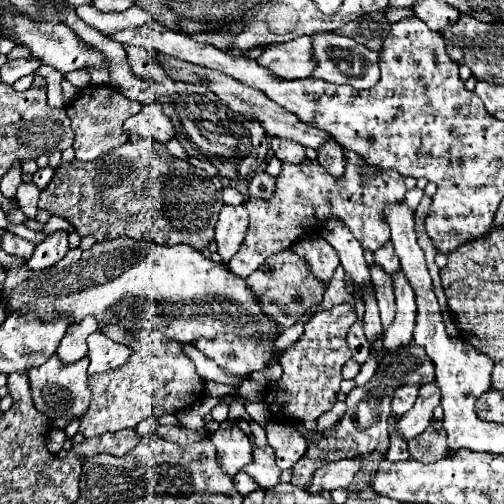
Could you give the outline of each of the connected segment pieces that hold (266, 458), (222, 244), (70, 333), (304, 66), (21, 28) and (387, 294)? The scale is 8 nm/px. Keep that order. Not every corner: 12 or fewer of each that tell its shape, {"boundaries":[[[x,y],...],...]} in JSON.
{"boundaries":[[[254,448],[244,468],[262,490],[280,482],[276,452]],[[222,206],[216,222],[216,244],[228,262],[244,240],[248,212]],[[92,316],[70,326],[56,348],[62,364],[86,356],[86,338],[98,330]],[[312,40],[266,44],[258,64],[280,80],[308,78]],[[12,12],[32,56],[60,72],[108,66],[62,22]],[[372,264],[382,326],[394,318],[394,284],[384,268]]]}

